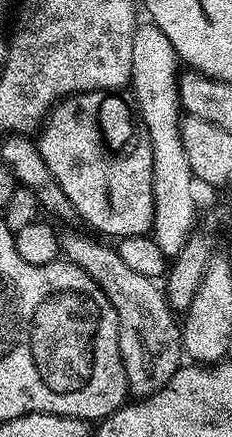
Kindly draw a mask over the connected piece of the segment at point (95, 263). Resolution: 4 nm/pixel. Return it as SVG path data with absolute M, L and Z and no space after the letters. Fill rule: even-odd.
M76 230L68 235L65 233L60 240L60 249L67 261L85 270L96 281L98 288L106 292L118 316L118 348L128 389L137 399L149 398L151 394L157 394L182 365L181 323L157 279L133 272L126 265L126 260L122 260L119 249L112 247L111 250L99 242L99 237L88 234L79 234Z

